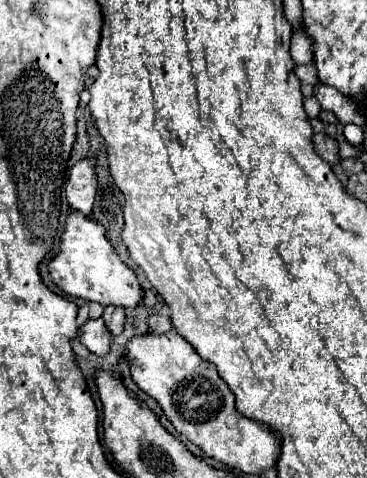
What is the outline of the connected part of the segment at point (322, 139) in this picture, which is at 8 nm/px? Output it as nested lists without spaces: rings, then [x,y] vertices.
[[[314,133],[312,135],[312,143],[314,143],[314,149],[316,149],[316,153],[324,159],[324,161],[328,161],[330,165],[334,165],[340,157],[338,157],[338,143],[332,139],[332,137],[328,137],[326,133]]]

